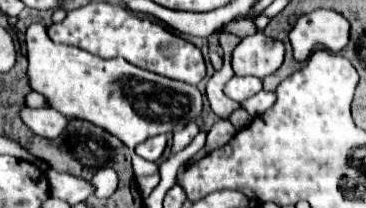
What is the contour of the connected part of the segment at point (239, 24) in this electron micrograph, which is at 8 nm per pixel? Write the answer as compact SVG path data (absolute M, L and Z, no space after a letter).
M245 19L245 21L231 21L229 25L223 25L221 33L233 33L233 35L239 35L239 37L247 37L247 35L253 35L257 31L253 27L253 21Z

